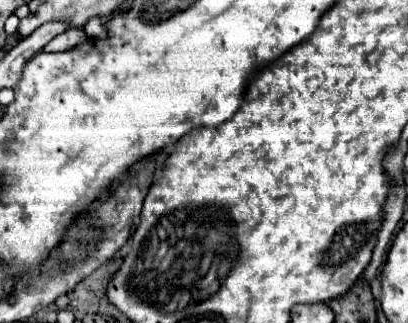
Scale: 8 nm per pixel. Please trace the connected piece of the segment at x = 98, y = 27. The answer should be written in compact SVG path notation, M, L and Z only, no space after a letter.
M91 18L85 26L85 32L89 38L99 38L99 40L107 40L107 28L105 22L101 18Z

